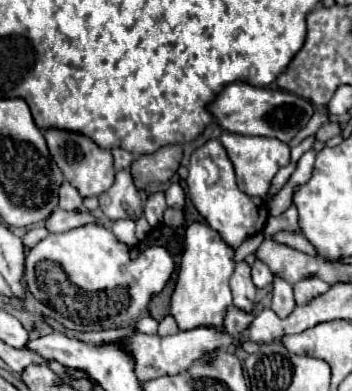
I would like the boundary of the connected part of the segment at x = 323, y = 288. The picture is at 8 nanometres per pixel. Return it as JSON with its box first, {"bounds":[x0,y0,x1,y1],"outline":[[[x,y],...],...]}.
{"bounds":[294,277,330,305],"outline":[[[310,277],[310,279],[304,279],[300,283],[294,285],[294,299],[296,299],[296,305],[306,305],[308,301],[312,301],[314,297],[326,293],[330,289],[328,283],[316,279],[316,277]]]}

